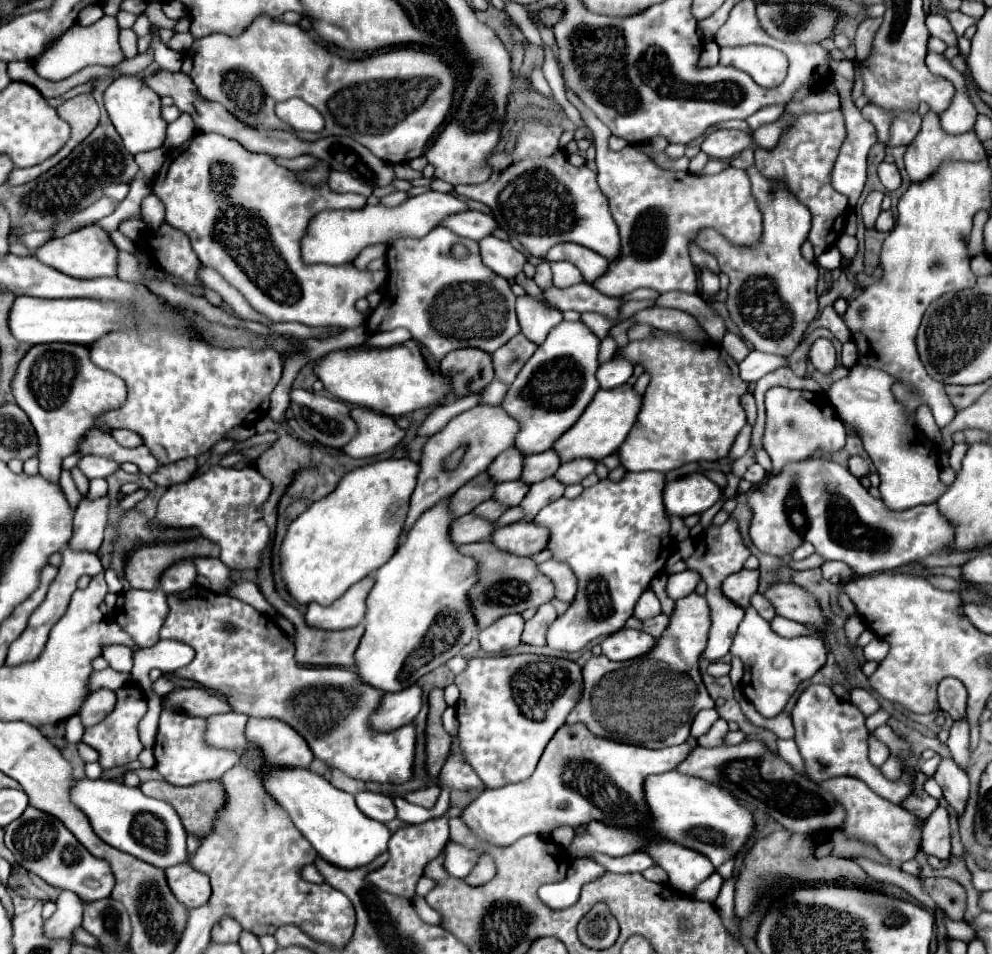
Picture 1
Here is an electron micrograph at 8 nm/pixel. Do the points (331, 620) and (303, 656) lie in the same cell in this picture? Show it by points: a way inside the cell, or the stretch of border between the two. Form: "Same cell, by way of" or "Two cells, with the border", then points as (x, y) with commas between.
Two cells, with the border (304, 614), (307, 625), (315, 629), (327, 631), (352, 629), (363, 623)

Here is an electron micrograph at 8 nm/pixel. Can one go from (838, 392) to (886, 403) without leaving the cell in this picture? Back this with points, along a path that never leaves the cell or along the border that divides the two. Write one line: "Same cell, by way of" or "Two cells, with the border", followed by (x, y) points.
Same cell, by way of (873, 405)

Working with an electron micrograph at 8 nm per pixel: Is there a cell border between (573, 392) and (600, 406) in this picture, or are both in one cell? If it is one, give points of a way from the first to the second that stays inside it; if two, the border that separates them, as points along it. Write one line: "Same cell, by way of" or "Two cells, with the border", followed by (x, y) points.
Two cells, with the border (565, 433), (579, 420), (579, 417), (587, 408), (587, 405), (591, 403), (593, 397), (595, 397), (597, 391), (599, 391), (600, 388)

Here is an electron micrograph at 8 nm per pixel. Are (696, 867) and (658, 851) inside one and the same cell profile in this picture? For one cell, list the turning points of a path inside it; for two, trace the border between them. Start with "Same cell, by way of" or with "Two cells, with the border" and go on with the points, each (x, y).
Same cell, by way of (681, 872)

